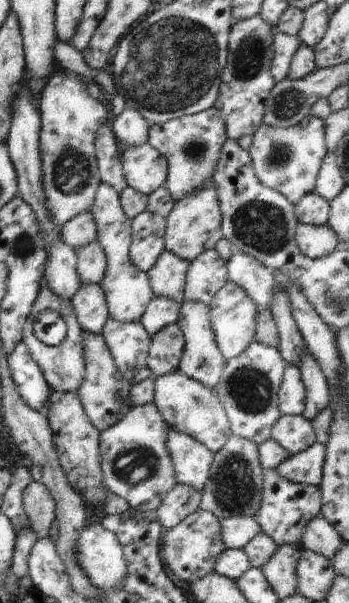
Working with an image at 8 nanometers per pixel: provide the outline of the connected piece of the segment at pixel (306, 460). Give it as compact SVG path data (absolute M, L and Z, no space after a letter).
M316 442L310 449L290 457L281 463L277 472L297 484L319 486L322 483L326 445Z

